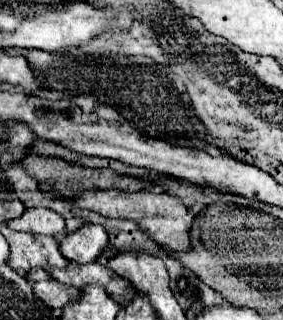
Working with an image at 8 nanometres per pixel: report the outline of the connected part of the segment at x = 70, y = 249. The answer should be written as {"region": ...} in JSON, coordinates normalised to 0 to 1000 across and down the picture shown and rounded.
{"region":[[[300,700],[272,713],[265,725],[237,731],[208,756],[216,794],[265,825],[322,825],[343,813],[343,800],[378,775],[378,731],[364,706],[343,700]]]}

